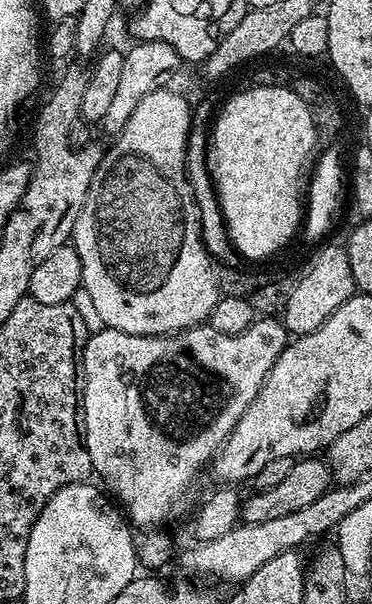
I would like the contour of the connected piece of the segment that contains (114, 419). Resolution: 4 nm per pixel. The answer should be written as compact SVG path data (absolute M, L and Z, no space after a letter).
M264 317L254 319L251 326L243 329L243 333L235 333L234 335L219 333L219 329L208 325L198 325L188 327L186 331L179 331L168 335L132 335L131 333L116 331L114 327L105 327L100 331L92 332L86 338L81 366L85 381L83 434L85 436L85 444L87 445L87 453L91 457L93 475L96 478L102 479L100 482L107 488L108 494L123 508L128 522L134 528L156 528L158 526L157 522L160 519L167 518L184 501L185 490L192 485L193 478L201 471L201 466L204 463L206 466L213 456L220 452L221 446L224 445L229 434L235 429L239 417L243 417L247 405L251 405L251 401L255 401L255 397L259 393L267 373L271 373L275 361L281 356L285 344L290 342L290 339L291 336L286 331L284 322L280 318L264 319Z

